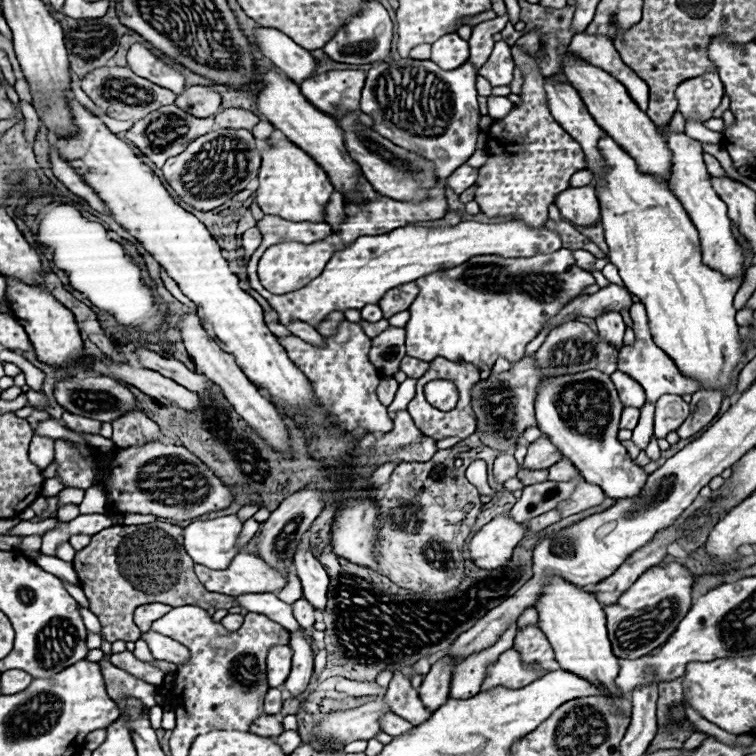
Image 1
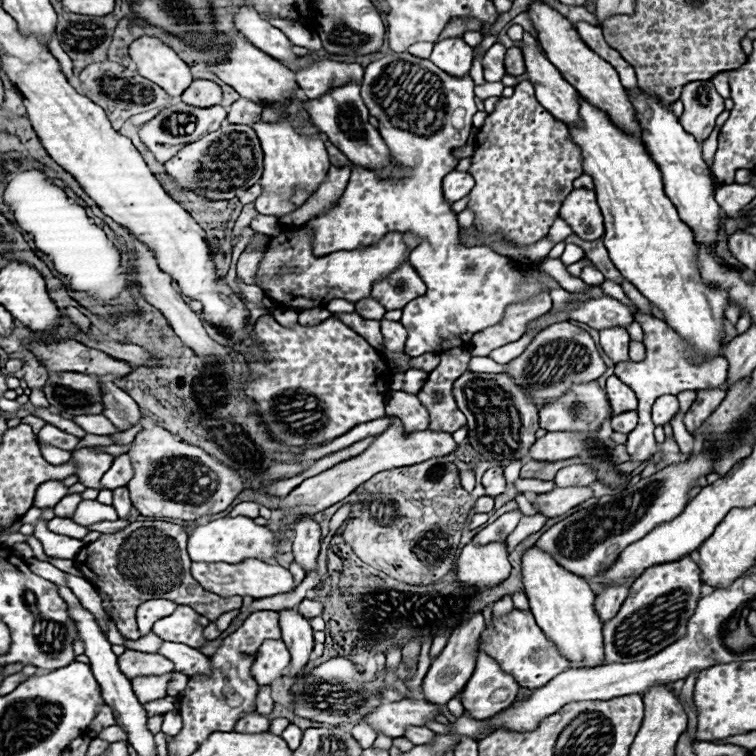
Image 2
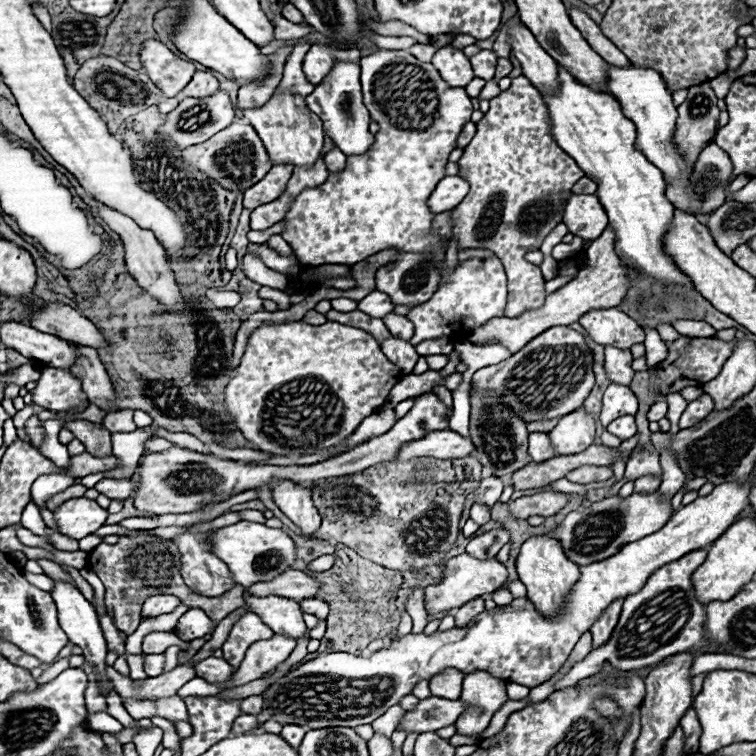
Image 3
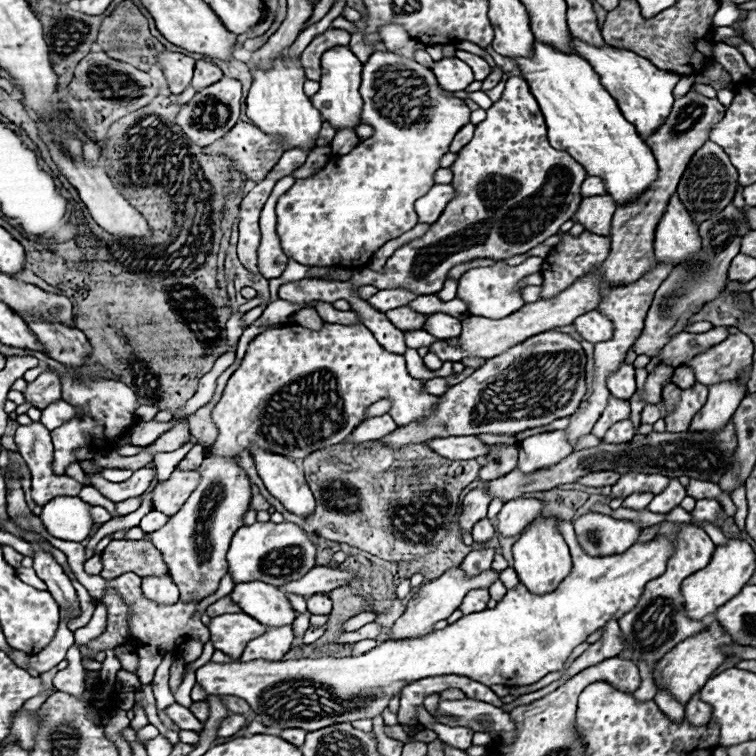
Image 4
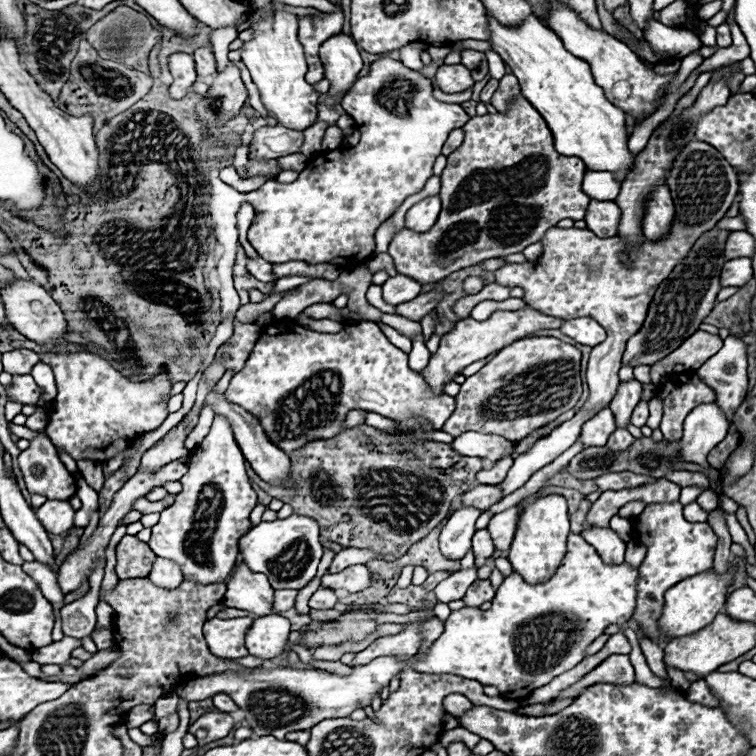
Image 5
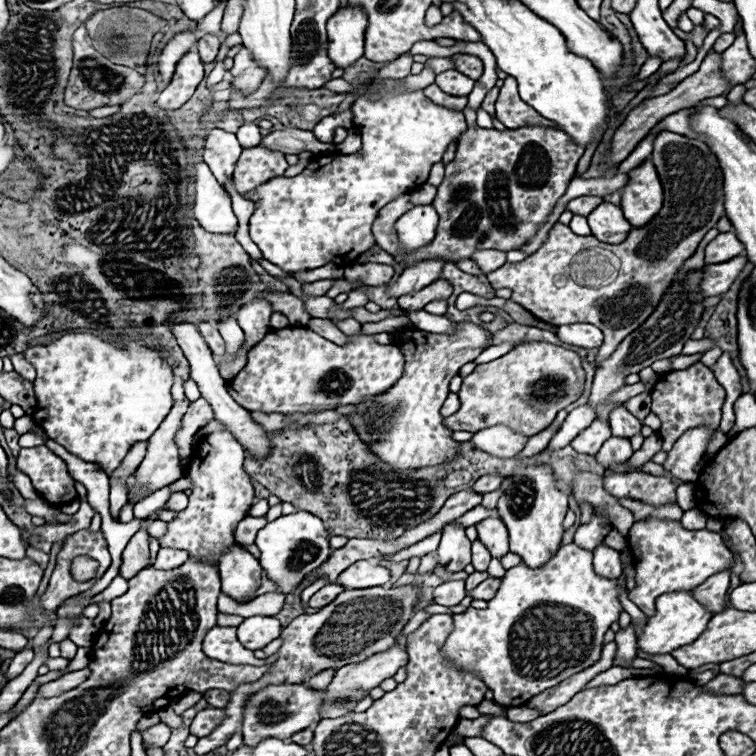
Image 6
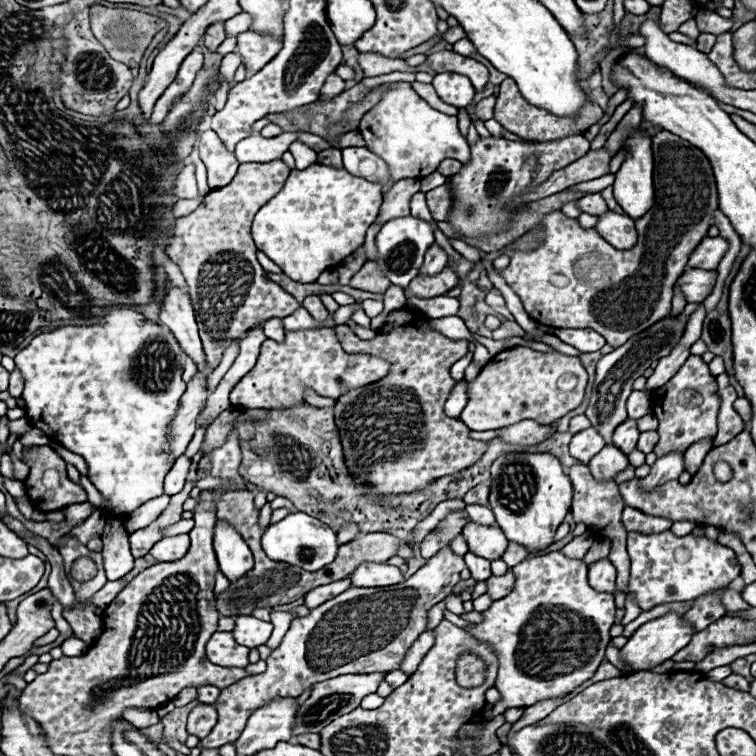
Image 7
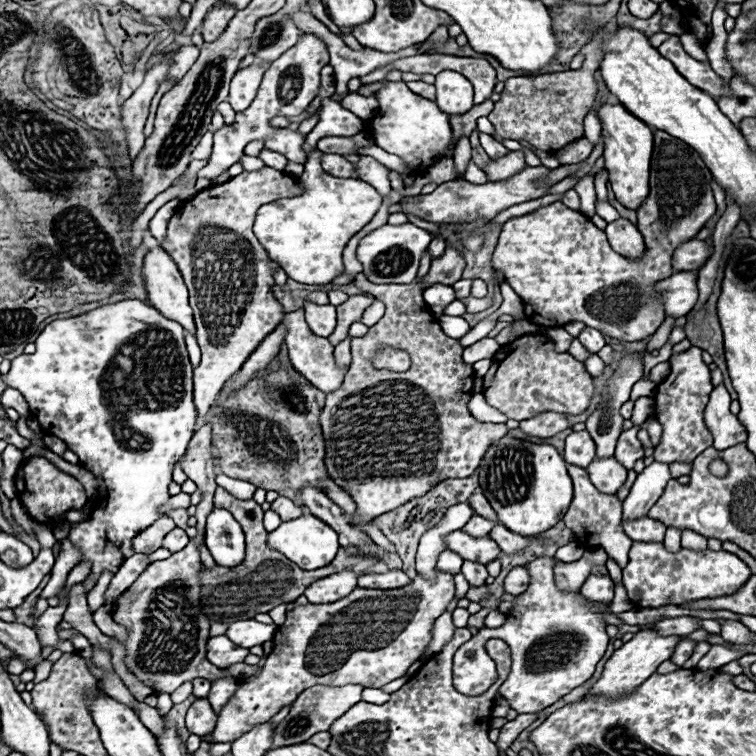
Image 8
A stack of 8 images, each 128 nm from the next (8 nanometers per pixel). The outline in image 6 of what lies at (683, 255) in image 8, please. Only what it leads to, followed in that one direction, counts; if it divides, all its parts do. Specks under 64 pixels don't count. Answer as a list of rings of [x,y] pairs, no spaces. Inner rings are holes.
[[[724,232],[724,234],[718,234],[706,246],[706,264],[718,264],[718,262],[730,260],[742,252],[744,252],[744,244],[738,240],[736,232]]]

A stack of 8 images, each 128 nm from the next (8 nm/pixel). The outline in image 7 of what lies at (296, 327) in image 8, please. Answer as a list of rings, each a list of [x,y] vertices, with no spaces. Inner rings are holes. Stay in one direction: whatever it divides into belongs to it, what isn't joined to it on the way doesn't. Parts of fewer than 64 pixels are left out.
[[[332,328],[286,332],[284,342],[266,339],[258,362],[229,394],[230,403],[245,408],[292,408],[304,402],[304,392],[314,390],[318,396],[338,400],[348,390],[374,384],[388,376],[390,362],[370,354],[346,354],[334,336]],[[278,368],[278,370],[262,370]]]

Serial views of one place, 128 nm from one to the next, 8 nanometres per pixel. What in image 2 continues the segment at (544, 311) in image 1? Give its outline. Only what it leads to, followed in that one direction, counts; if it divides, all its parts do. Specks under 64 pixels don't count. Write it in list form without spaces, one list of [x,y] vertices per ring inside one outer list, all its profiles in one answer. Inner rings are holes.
[[[402,52],[400,56],[384,56],[368,64],[360,94],[370,114],[380,120],[378,130],[392,152],[392,160],[410,166],[412,176],[397,183],[397,180],[382,180],[375,172],[354,165],[338,204],[330,212],[306,222],[314,232],[312,252],[320,258],[338,250],[368,246],[388,232],[410,230],[420,236],[422,242],[412,250],[410,264],[428,290],[404,306],[400,320],[408,330],[404,352],[408,356],[420,356],[426,352],[438,354],[452,348],[468,348],[472,336],[496,326],[510,304],[530,300],[546,290],[544,272],[538,266],[520,270],[514,260],[490,248],[468,252],[456,246],[456,214],[444,200],[442,178],[456,168],[460,158],[452,152],[466,146],[470,136],[472,116],[478,112],[474,104],[474,82],[468,74],[462,78],[448,76],[430,60]],[[584,268],[582,270],[582,274],[580,274],[580,278],[586,282],[586,284],[602,284],[602,280],[604,280],[604,276],[602,276],[602,272],[598,272],[596,268]]]

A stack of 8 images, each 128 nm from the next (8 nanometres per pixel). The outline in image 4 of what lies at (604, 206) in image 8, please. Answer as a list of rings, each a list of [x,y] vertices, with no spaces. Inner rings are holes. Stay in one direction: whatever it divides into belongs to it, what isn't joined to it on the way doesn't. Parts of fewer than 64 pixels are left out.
[[[510,76],[506,82],[506,88],[502,92],[502,98],[494,102],[486,110],[486,120],[476,124],[474,138],[458,152],[456,162],[450,166],[454,172],[454,188],[458,190],[458,196],[448,202],[444,208],[442,216],[432,224],[432,228],[418,240],[412,240],[404,246],[400,246],[386,262],[382,272],[374,270],[358,270],[352,274],[352,278],[347,281],[340,280],[298,280],[298,282],[286,282],[278,288],[278,298],[290,300],[290,302],[310,302],[310,300],[320,300],[320,302],[334,302],[334,300],[345,299],[350,302],[351,310],[360,312],[360,320],[370,332],[374,332],[376,340],[384,344],[388,352],[406,354],[406,342],[404,342],[404,332],[400,332],[396,326],[390,324],[390,320],[374,308],[368,308],[368,302],[362,300],[358,294],[358,289],[364,284],[372,284],[380,290],[384,288],[404,288],[416,296],[428,296],[428,294],[438,294],[442,290],[442,282],[448,274],[450,268],[456,264],[474,260],[474,258],[492,258],[492,260],[506,260],[518,254],[524,254],[532,250],[534,246],[542,244],[546,238],[554,236],[560,226],[572,218],[572,212],[576,212],[582,196],[580,196],[580,184],[586,180],[586,172],[582,164],[578,164],[568,152],[554,150],[548,144],[546,136],[546,124],[544,116],[538,108],[536,98],[530,92],[528,82],[522,76]]]

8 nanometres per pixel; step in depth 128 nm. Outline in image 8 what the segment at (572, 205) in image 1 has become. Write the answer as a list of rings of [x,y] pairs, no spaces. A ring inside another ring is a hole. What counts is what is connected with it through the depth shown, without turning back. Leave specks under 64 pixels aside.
[[[618,218],[614,222],[610,222],[604,228],[610,246],[620,252],[622,256],[630,256],[630,258],[640,258],[644,254],[644,240],[642,234],[638,232],[638,228],[626,220],[626,218]]]

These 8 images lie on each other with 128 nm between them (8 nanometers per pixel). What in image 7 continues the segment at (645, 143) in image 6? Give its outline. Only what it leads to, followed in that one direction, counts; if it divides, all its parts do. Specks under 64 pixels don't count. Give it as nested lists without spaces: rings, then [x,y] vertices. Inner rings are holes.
[[[607,174],[600,178],[571,186],[569,190],[585,191],[586,193],[597,193],[601,192],[604,188],[612,185],[614,180],[614,174]]]

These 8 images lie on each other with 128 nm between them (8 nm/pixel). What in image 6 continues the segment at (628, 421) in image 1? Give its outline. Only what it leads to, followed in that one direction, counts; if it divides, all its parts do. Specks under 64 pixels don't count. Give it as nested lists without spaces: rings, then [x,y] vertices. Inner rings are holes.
[[[612,436],[604,442],[604,446],[600,448],[600,452],[596,454],[596,460],[606,468],[610,464],[620,464],[626,462],[632,456],[632,446],[628,438],[620,438],[620,436]]]

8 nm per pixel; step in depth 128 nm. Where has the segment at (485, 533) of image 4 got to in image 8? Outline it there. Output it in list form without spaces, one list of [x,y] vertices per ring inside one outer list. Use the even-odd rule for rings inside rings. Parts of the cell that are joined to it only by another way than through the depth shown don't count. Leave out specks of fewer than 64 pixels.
[[[464,560],[464,564],[462,564],[462,574],[470,582],[470,586],[484,586],[486,578],[488,578],[488,572],[486,572],[484,564],[468,562],[468,560]]]

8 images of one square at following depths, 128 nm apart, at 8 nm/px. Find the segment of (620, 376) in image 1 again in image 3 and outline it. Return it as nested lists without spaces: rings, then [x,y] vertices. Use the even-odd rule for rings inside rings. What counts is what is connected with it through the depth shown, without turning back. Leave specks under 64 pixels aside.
[[[610,384],[604,392],[604,408],[600,414],[600,422],[608,426],[608,420],[616,420],[616,416],[624,416],[624,412],[636,414],[638,400],[634,392],[628,386],[622,384]]]

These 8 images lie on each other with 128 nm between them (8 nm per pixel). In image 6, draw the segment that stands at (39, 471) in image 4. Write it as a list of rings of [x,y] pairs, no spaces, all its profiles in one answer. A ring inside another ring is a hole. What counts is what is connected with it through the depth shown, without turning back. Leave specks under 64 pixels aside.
[[[42,444],[34,448],[22,448],[16,466],[22,474],[30,476],[40,498],[48,504],[62,506],[78,498],[74,488],[76,480],[68,474],[64,460],[58,458],[48,446]]]

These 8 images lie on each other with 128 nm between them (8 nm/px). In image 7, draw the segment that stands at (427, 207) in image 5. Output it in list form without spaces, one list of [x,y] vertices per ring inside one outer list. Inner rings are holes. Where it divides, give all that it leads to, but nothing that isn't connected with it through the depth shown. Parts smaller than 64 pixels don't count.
[[[404,216],[404,218],[388,220],[380,228],[380,232],[376,234],[378,258],[374,262],[380,266],[380,270],[386,274],[386,278],[392,284],[406,288],[410,284],[410,280],[416,276],[416,272],[424,260],[424,252],[434,244],[434,224],[436,222],[426,222],[426,220],[420,220],[414,216]]]

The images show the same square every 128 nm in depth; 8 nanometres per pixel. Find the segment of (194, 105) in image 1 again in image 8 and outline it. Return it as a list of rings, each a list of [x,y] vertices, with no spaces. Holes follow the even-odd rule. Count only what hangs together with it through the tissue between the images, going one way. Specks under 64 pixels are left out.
[[[218,4],[216,8],[212,8],[204,18],[204,26],[202,26],[204,40],[214,42],[224,32],[224,28],[228,28],[228,20],[232,20],[232,16],[234,12],[226,4]]]

